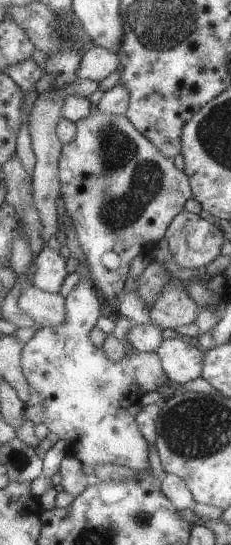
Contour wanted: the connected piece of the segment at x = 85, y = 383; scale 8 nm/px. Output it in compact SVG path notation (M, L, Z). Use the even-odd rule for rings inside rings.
M87 258L83 263L78 261L75 272L79 274L79 282L66 297L67 322L55 327L39 327L35 336L23 345L21 369L29 388L29 399L24 403L24 413L35 426L45 424L60 441L65 441L74 448L76 458L88 470L95 464L115 464L136 472L145 472L150 468L149 444L140 432L135 416L131 416L127 408L139 404L143 394L163 388L163 380L167 380L167 374L163 371L156 352L135 350L131 354L125 354L119 362L111 362L101 346L91 342L90 332L101 316L103 299L91 280Z

